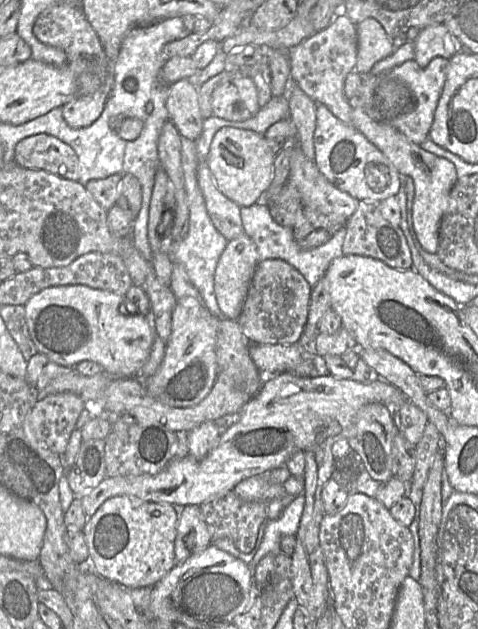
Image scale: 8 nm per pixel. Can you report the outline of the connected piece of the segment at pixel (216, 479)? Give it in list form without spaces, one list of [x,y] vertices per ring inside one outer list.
[[[283,372],[265,376],[264,382],[251,400],[242,408],[240,420],[220,434],[217,446],[202,460],[190,455],[173,458],[156,475],[106,477],[96,488],[81,497],[84,512],[88,519],[99,507],[114,496],[129,496],[149,502],[169,503],[173,506],[201,505],[233,491],[239,482],[255,475],[286,465],[288,459],[298,451],[310,450],[319,445],[332,446],[336,441],[347,441],[351,423],[358,411],[368,403],[381,403],[389,408],[401,405],[408,400],[400,389],[383,379],[363,384],[353,379],[340,379],[330,374],[319,377],[302,377],[293,372]]]

